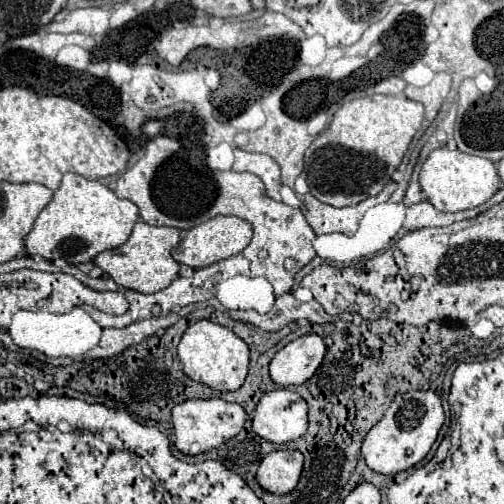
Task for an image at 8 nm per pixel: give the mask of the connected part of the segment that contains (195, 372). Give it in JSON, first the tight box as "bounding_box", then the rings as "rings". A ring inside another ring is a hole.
{"bounding_box":[177,320,249,390],"rings":[[[199,320],[189,326],[177,346],[177,356],[183,364],[183,372],[201,384],[207,384],[213,390],[237,390],[243,386],[249,370],[249,348],[247,344],[229,328],[215,324],[211,320]]]}

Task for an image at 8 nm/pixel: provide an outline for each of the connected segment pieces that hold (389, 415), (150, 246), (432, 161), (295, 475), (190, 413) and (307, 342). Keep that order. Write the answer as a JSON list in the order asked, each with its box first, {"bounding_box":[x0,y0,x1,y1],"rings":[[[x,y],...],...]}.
[{"bounding_box":[361,390,445,474],"rings":[[[411,390],[397,394],[383,418],[367,432],[361,452],[371,470],[379,474],[395,474],[419,464],[431,450],[437,434],[445,422],[441,396],[433,390]]]},{"bounding_box":[93,222,181,294],"rings":[[[137,222],[133,226],[133,232],[129,240],[113,250],[105,250],[93,258],[93,264],[103,270],[105,276],[115,280],[119,286],[141,292],[141,294],[153,294],[171,284],[171,280],[177,276],[179,264],[171,258],[173,246],[177,246],[181,240],[181,234],[177,228],[169,226],[149,226],[145,222]]]},{"bounding_box":[419,148,499,212],"rings":[[[437,148],[433,150],[421,166],[419,172],[421,190],[427,194],[429,202],[441,212],[461,212],[469,208],[477,208],[487,202],[499,190],[499,176],[495,164],[487,158],[471,156],[459,150]]]},{"bounding_box":[257,450,303,494],"rings":[[[275,450],[261,460],[257,482],[271,494],[289,494],[295,490],[301,470],[303,454],[299,450]]]},{"bounding_box":[173,398,245,454],"rings":[[[189,398],[173,408],[173,432],[175,432],[175,446],[183,454],[201,454],[211,448],[217,448],[231,440],[245,424],[245,410],[239,404],[225,402],[223,398]]]},{"bounding_box":[269,334,325,386],"rings":[[[305,334],[285,344],[269,364],[271,380],[279,386],[307,382],[319,368],[325,352],[325,340],[319,334]]]}]

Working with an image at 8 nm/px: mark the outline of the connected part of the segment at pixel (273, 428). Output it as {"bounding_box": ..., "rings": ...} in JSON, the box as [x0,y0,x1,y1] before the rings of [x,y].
{"bounding_box":[251,388,307,444],"rings":[[[287,388],[265,392],[251,422],[257,436],[273,444],[289,444],[307,430],[307,404]]]}

